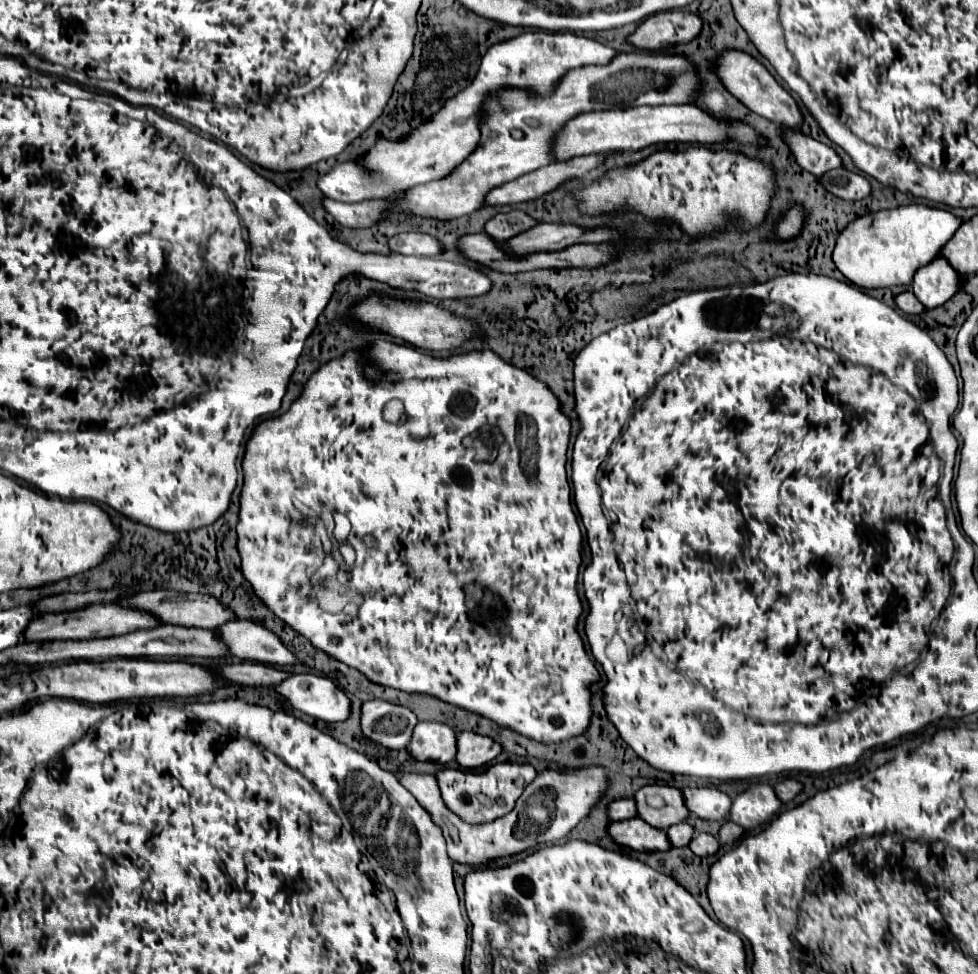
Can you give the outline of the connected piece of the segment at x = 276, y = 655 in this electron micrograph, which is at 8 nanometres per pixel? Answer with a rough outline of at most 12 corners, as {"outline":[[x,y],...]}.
{"outline":[[254,621],[216,629],[230,655],[294,665],[278,635]]}

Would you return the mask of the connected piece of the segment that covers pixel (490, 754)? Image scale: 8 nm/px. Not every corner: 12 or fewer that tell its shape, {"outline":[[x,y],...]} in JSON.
{"outline":[[474,731],[458,735],[456,761],[466,769],[488,765],[500,743]]}

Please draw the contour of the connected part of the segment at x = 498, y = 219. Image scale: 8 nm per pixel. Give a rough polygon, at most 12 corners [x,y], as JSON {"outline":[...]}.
{"outline":[[524,211],[498,213],[486,233],[508,241],[538,223]]}

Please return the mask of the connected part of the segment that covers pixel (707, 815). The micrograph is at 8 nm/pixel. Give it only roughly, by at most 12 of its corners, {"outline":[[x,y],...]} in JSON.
{"outline":[[686,787],[692,815],[726,821],[732,799],[710,787]]}

